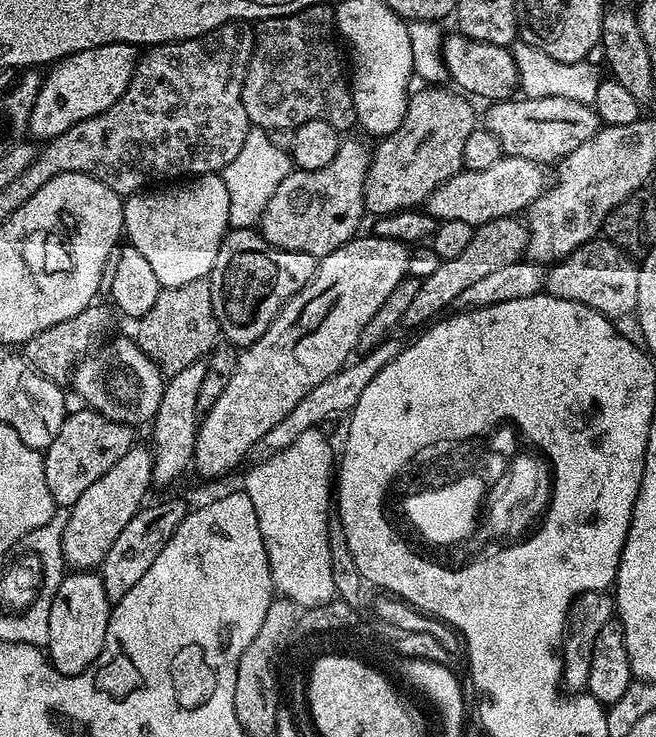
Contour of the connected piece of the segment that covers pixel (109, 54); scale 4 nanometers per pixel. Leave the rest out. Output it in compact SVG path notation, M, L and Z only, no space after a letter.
M103 44L90 50L75 52L55 61L43 77L34 110L30 114L28 131L40 142L53 140L58 134L78 126L94 114L102 114L126 94L126 86L134 78L138 48L134 44Z

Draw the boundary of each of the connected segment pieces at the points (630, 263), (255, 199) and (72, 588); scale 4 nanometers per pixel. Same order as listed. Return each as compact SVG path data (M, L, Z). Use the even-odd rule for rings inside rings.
M595 238L578 245L572 253L547 269L547 295L578 302L598 310L603 316L631 316L638 302L637 261L607 238Z
M255 126L249 127L246 142L242 142L242 150L238 150L234 162L226 166L222 173L226 182L226 191L230 194L229 229L250 228L259 225L260 216L266 210L270 198L274 198L274 190L294 171L291 153L293 148L293 129L267 132Z
M76 570L65 575L58 594L50 606L50 638L46 655L53 668L63 676L77 676L91 666L106 642L106 626L110 622L112 604L106 598L102 578L92 570Z

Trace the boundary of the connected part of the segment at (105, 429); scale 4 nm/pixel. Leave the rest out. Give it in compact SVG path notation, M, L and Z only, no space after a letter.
M81 407L81 412L69 411L62 422L62 430L58 430L58 438L43 449L44 469L46 470L46 486L59 507L71 509L78 498L89 486L94 486L126 450L134 443L133 429L122 422L114 422L102 414L93 412L91 408Z

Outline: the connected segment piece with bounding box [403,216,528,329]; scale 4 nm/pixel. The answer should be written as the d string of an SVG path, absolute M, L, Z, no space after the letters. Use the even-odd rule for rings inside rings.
M516 216L494 218L490 222L479 225L473 231L470 243L462 249L462 254L458 254L458 258L441 260L438 270L434 270L434 274L421 279L418 295L406 309L403 327L419 329L421 326L435 321L441 314L447 313L462 290L468 289L475 281L480 281L481 277L496 272L502 266L518 263L527 250L527 240L528 225L523 219Z

